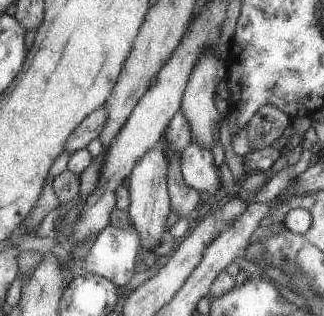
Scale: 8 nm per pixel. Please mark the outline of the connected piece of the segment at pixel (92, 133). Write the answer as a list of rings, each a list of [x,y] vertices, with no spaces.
[[[102,104],[86,115],[78,126],[70,133],[65,142],[65,150],[69,156],[78,149],[84,149],[86,144],[96,138],[102,130],[107,115],[107,106]]]

